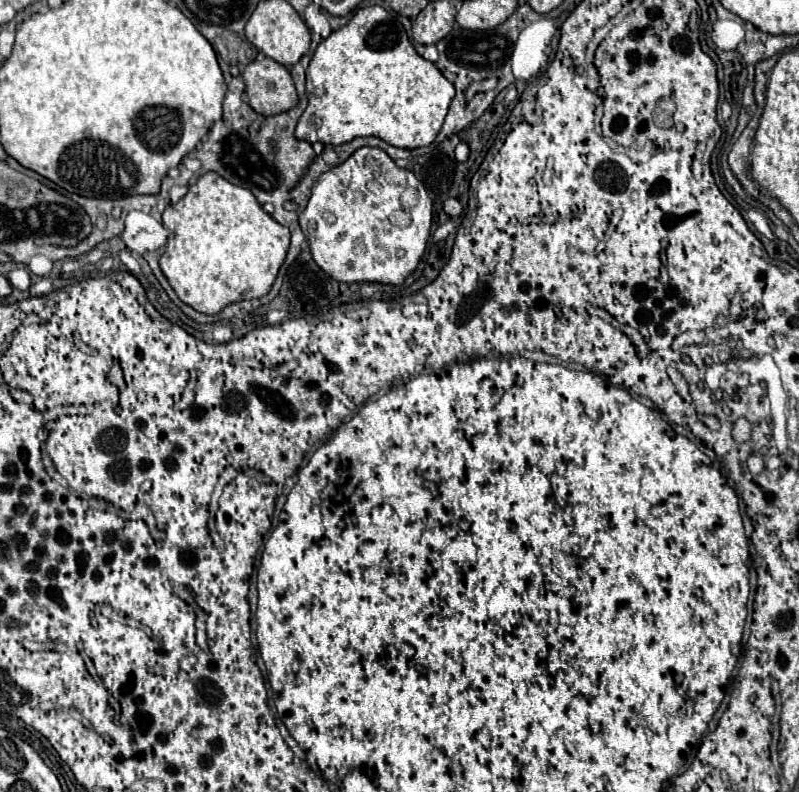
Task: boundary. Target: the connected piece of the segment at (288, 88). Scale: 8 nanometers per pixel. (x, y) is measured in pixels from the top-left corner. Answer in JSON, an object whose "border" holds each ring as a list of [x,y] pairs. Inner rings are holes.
{"border":[[[269,57],[255,59],[243,73],[249,105],[259,115],[279,115],[297,105],[297,91],[287,67]]]}

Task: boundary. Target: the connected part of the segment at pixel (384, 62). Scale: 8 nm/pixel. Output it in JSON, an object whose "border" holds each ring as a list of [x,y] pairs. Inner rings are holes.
{"border":[[[383,7],[359,9],[347,25],[323,39],[315,49],[305,74],[309,105],[297,123],[295,137],[307,143],[319,141],[323,145],[341,145],[355,137],[375,135],[401,149],[431,145],[445,121],[449,103],[455,97],[455,87],[431,61],[423,59],[413,49],[403,25]]]}

